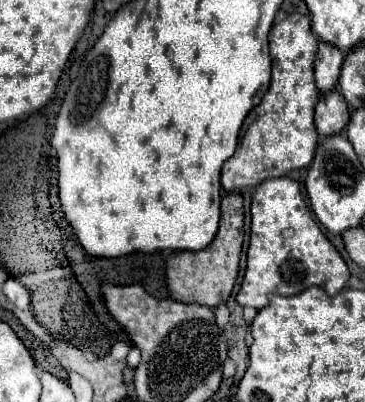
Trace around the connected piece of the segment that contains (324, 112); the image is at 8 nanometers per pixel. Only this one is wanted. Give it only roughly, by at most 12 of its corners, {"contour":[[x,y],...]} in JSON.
{"contour":[[339,92],[321,96],[315,128],[321,138],[339,134],[349,106]]}

